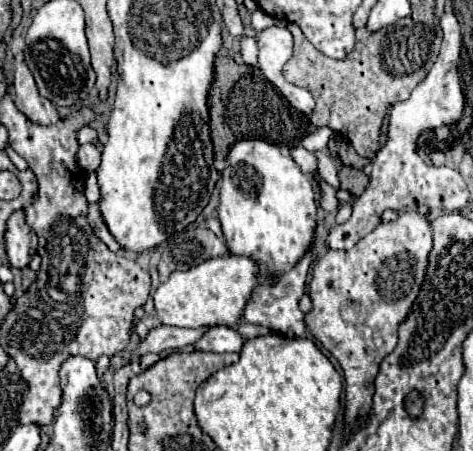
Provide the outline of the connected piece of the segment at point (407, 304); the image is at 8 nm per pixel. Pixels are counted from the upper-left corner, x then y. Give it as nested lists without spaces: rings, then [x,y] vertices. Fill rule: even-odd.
[[[419,211],[401,213],[395,221],[381,223],[375,231],[365,235],[351,251],[329,251],[313,269],[309,283],[309,297],[313,309],[305,315],[305,325],[315,339],[339,361],[345,375],[345,431],[351,433],[367,425],[371,415],[371,403],[375,393],[375,377],[379,373],[381,361],[397,347],[399,341],[399,323],[407,319],[419,287],[425,279],[427,259],[431,253],[431,223]]]

